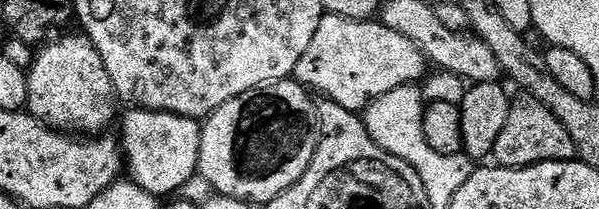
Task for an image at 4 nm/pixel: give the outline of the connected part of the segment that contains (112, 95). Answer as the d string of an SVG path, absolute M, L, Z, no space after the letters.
M85 33L70 34L59 42L50 40L35 53L28 71L28 112L51 130L71 136L98 136L119 117L120 99L114 91L112 76L104 68L100 52Z

